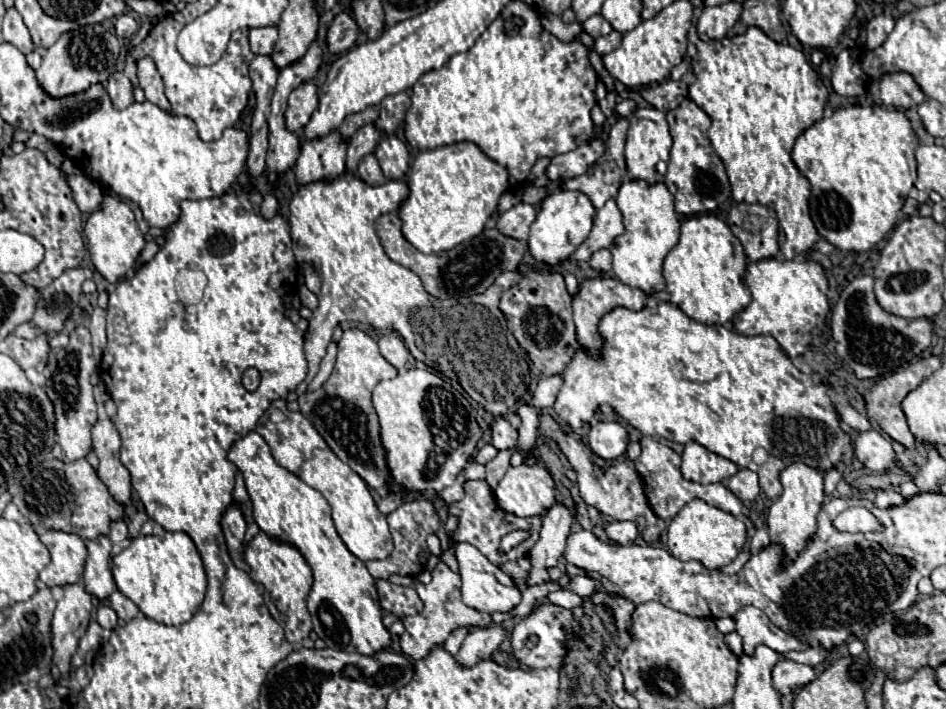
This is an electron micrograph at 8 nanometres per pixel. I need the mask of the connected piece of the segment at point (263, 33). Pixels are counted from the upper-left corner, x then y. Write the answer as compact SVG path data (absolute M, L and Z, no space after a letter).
M271 25L271 27L255 27L249 33L251 51L255 55L271 55L275 41L277 41L277 25Z

